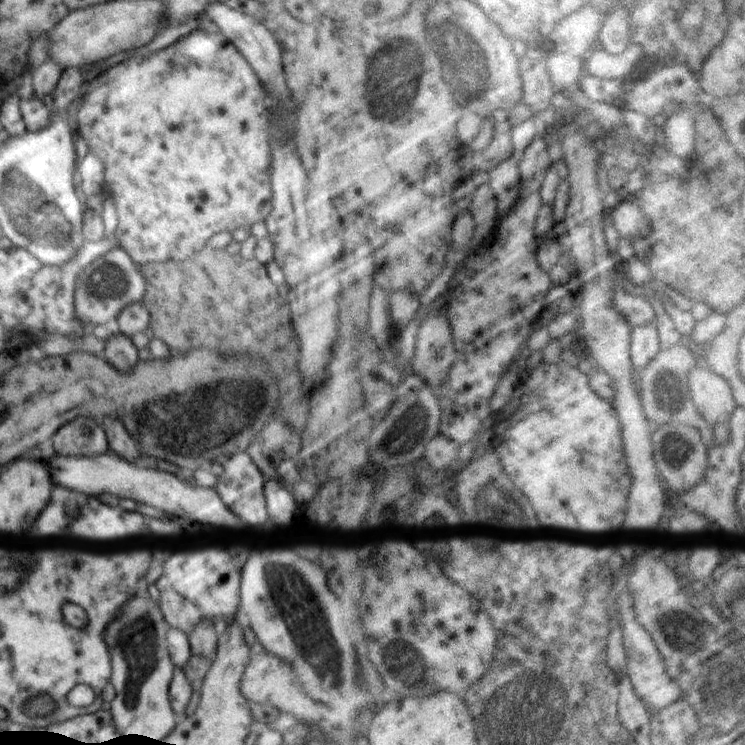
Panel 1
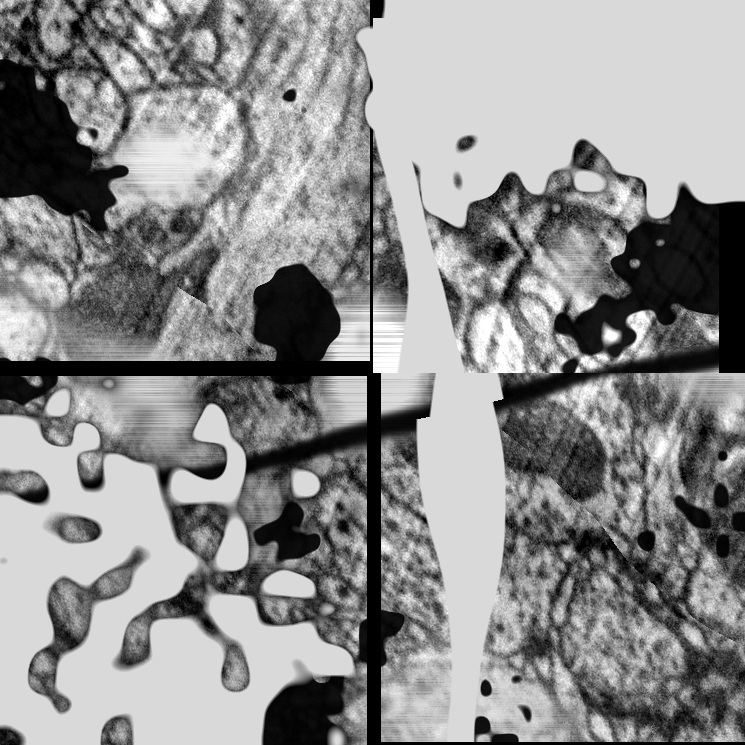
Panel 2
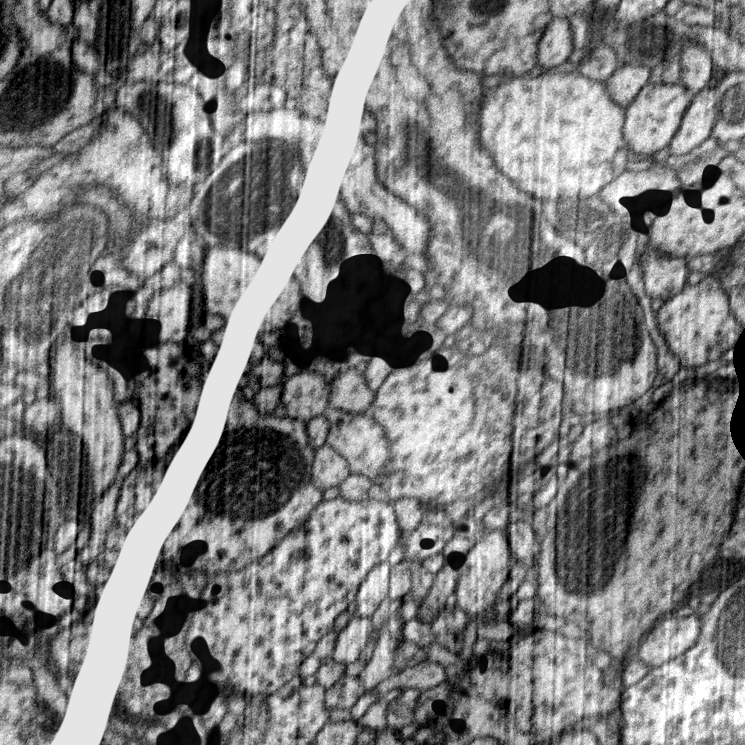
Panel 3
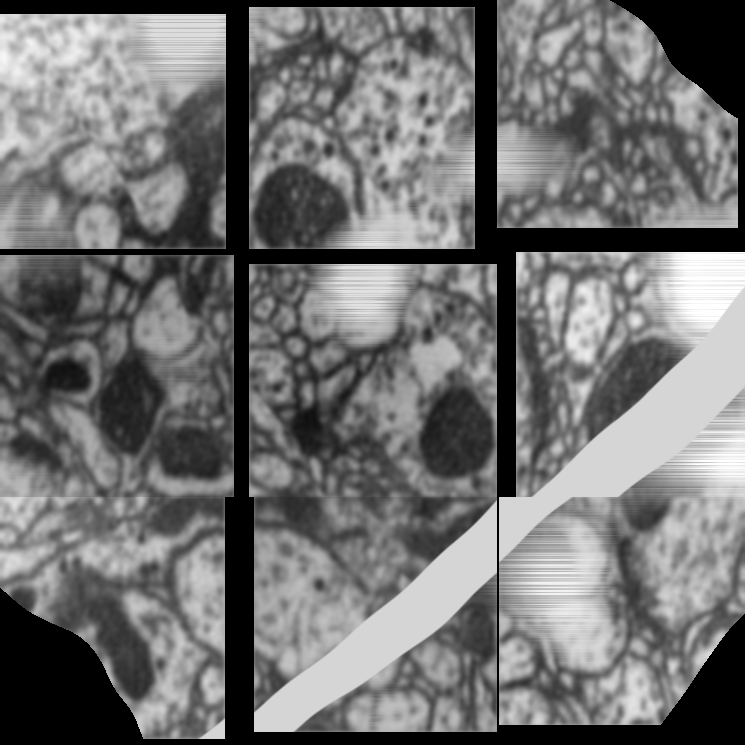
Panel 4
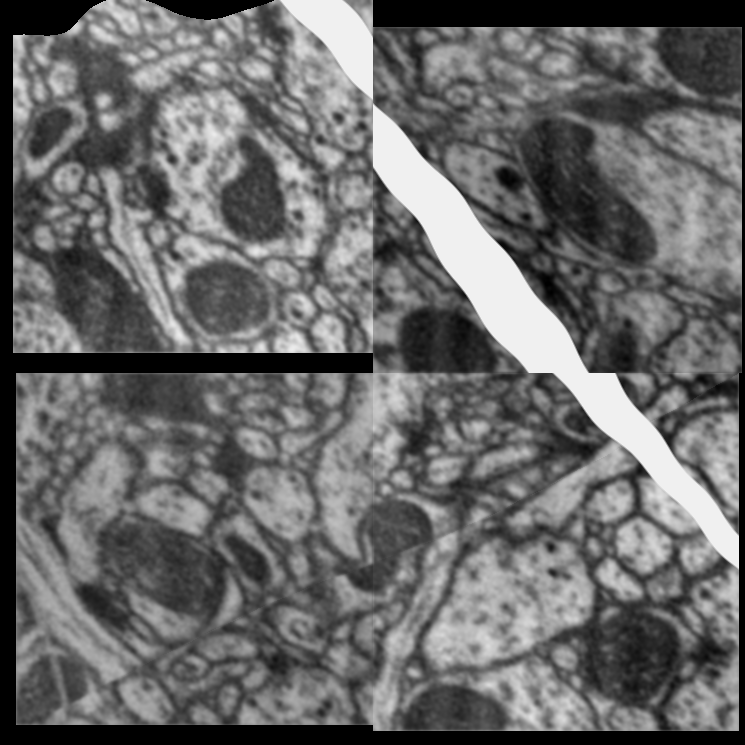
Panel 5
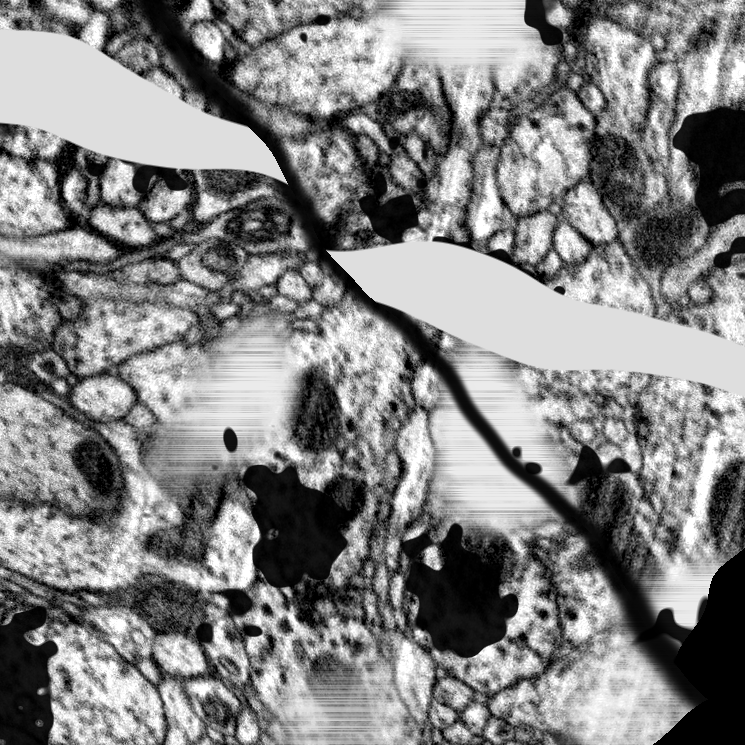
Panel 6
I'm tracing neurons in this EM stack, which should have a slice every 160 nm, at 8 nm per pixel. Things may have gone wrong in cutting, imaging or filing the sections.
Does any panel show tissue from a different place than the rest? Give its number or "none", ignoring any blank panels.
1

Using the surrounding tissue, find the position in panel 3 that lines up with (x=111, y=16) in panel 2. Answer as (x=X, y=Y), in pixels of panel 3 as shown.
(x=637, y=20)

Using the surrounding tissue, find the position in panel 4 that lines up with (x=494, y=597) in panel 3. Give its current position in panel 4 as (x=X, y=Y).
(x=608, y=288)

